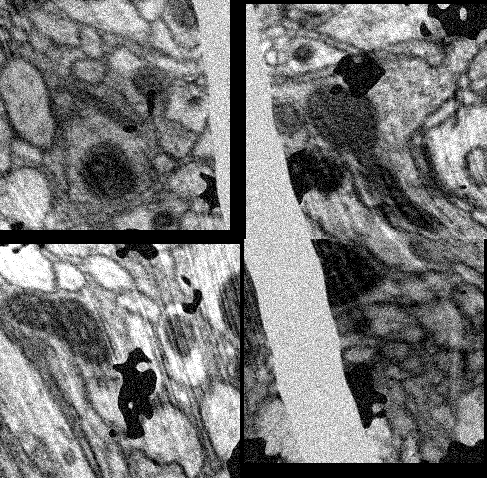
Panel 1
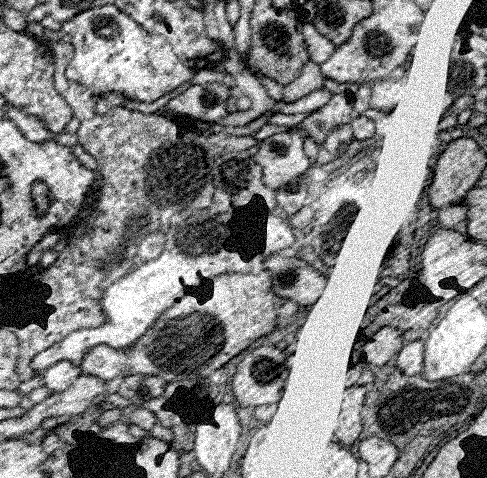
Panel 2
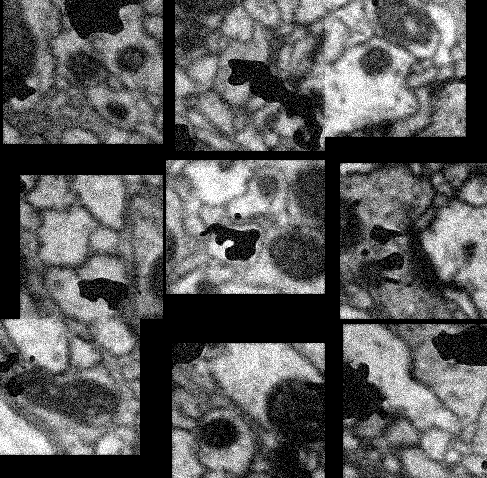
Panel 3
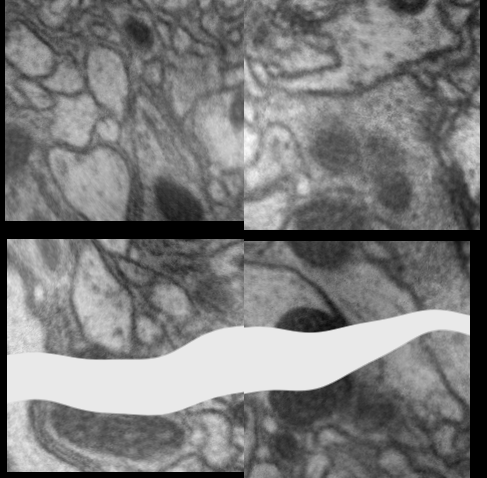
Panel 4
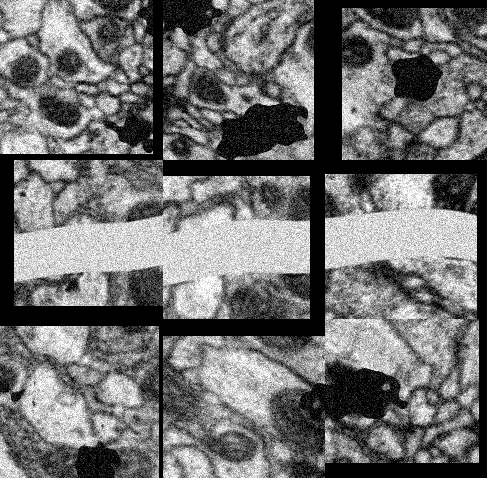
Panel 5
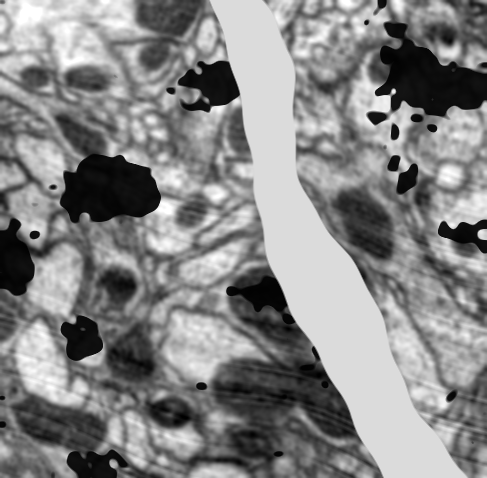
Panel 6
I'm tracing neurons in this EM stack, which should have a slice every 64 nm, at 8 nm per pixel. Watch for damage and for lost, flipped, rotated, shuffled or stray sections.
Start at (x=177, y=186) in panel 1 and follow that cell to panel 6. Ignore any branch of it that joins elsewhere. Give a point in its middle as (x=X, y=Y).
(x=205, y=270)

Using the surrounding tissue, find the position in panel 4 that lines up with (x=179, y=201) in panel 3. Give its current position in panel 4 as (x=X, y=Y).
(x=198, y=161)

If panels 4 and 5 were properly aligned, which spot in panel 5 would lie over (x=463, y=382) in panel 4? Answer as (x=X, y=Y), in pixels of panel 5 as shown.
(x=430, y=345)

